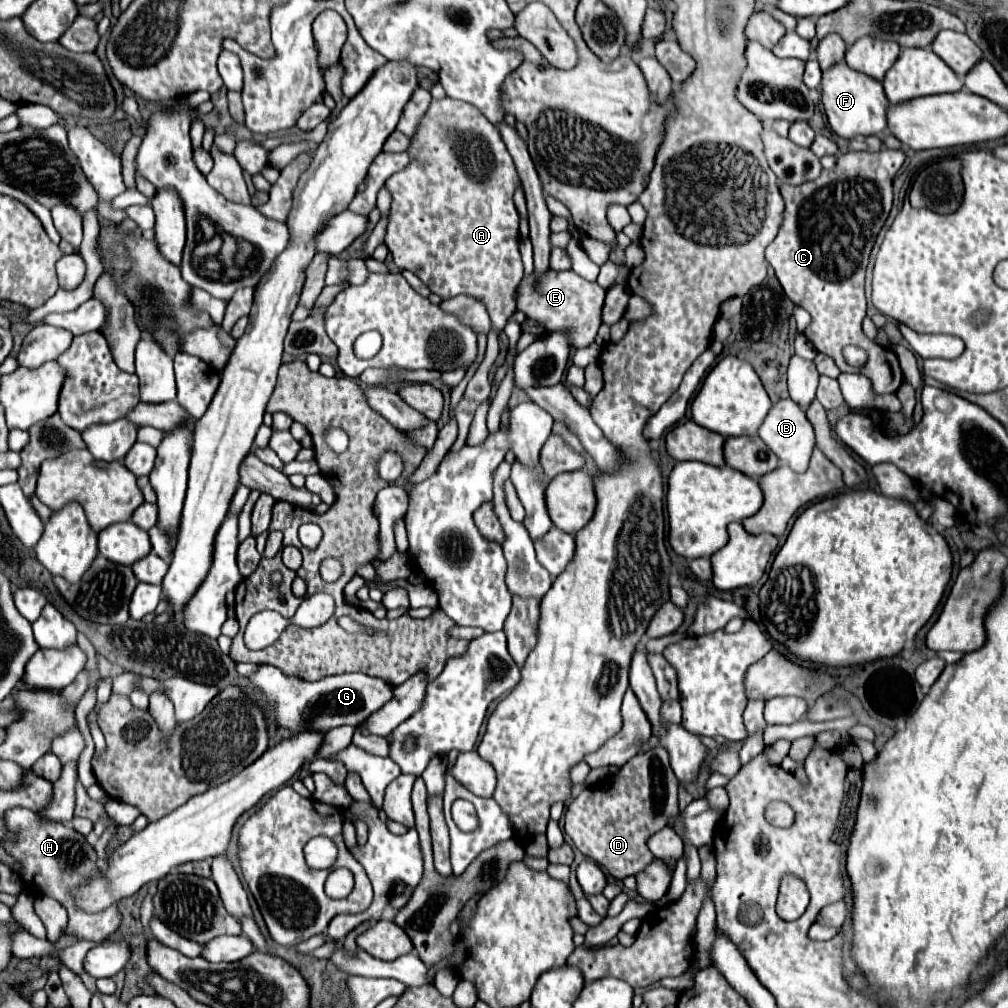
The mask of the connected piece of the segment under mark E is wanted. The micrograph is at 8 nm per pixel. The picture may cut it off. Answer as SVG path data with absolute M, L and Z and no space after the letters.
M548 270L544 274L528 274L522 278L518 286L516 310L524 312L530 320L544 324L546 332L566 332L568 342L572 342L574 348L584 348L594 342L600 328L604 294L604 288L600 288L596 282L580 278L574 270Z

